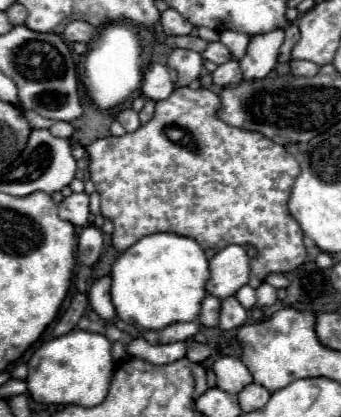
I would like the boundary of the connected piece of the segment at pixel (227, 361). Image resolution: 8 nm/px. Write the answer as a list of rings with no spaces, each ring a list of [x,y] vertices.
[[[222,356],[214,362],[214,374],[218,378],[218,388],[230,394],[238,394],[244,386],[252,384],[252,374],[240,358]]]

